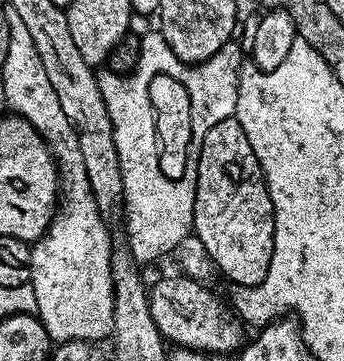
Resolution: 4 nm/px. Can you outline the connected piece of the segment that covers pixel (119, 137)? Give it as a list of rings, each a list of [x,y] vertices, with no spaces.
[[[158,30],[145,33],[142,36],[142,53],[138,59],[138,65],[134,67],[132,74],[119,74],[107,71],[104,76],[104,95],[108,114],[112,118],[114,127],[114,141],[118,157],[122,163],[122,190],[124,193],[124,209],[126,208],[126,236],[130,239],[129,255],[135,261],[154,260],[161,252],[170,251],[178,244],[178,264],[183,273],[191,280],[199,282],[209,281],[212,265],[210,255],[204,250],[204,242],[191,234],[194,227],[194,197],[189,183],[169,180],[164,178],[158,161],[158,135],[156,134],[156,122],[152,102],[148,98],[148,86],[152,86],[152,78],[158,76],[158,68],[162,68],[162,44],[165,39]]]

